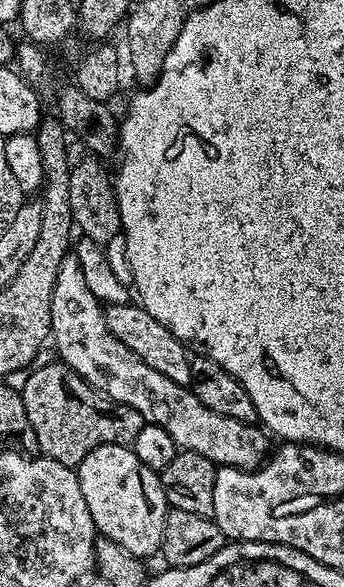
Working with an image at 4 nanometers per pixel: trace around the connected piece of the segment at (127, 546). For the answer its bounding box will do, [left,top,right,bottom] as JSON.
[75,446,167,560]

